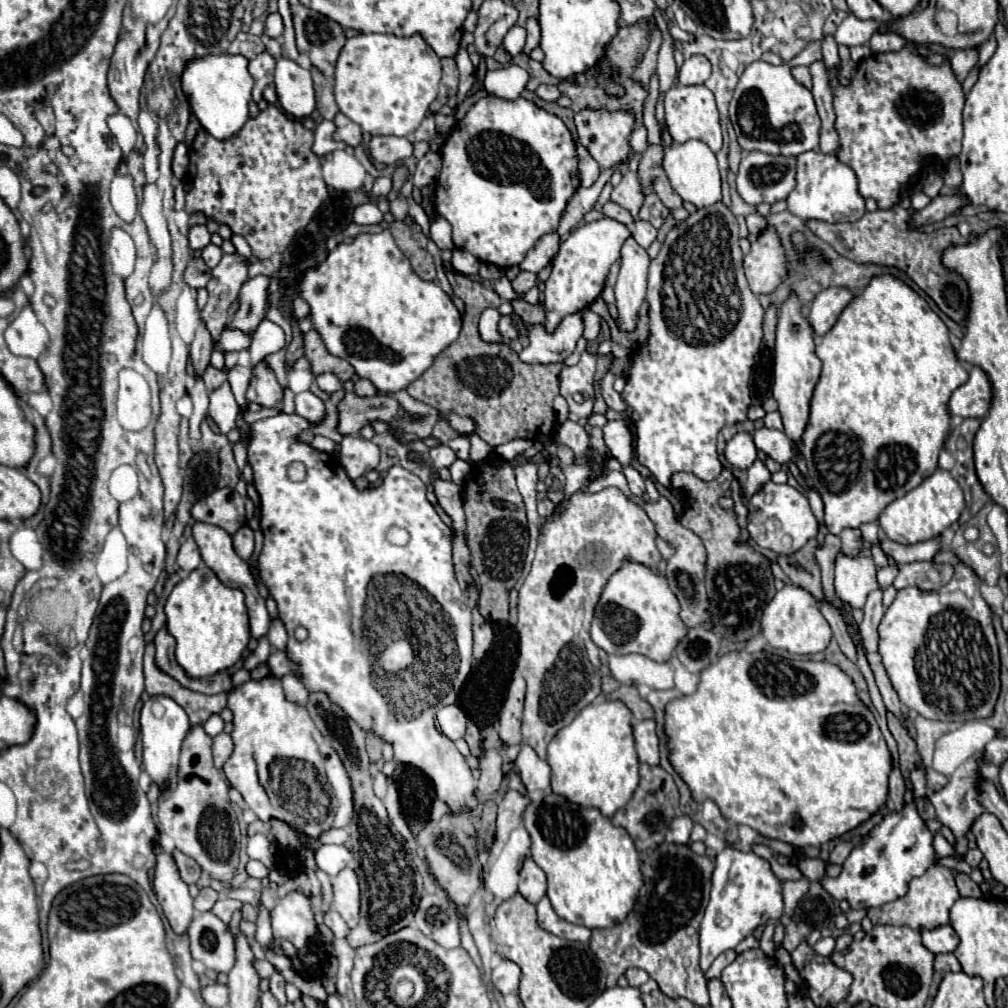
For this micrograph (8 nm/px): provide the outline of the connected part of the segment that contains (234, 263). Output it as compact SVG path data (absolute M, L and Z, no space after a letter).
M223 254L221 262L213 268L207 284L209 300L201 310L201 320L211 336L217 340L227 324L227 308L237 298L243 282L247 280L247 264L239 254Z

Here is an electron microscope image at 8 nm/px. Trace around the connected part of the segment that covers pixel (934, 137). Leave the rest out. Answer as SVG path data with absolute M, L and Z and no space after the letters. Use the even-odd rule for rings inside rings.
M907 44L899 52L873 54L861 60L851 86L839 86L833 90L833 106L837 116L835 128L841 144L837 158L857 174L859 194L863 198L873 198L879 208L891 208L899 202L901 186L925 166L923 158L943 164L951 156L957 156L963 140L963 104L965 96L949 66L949 60L945 60L941 66L929 66L923 58L913 54L913 44Z

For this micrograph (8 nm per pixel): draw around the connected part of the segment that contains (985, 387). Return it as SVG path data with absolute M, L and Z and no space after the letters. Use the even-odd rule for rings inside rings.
M971 368L969 380L961 384L949 398L947 410L951 416L983 418L991 402L991 384L981 368Z

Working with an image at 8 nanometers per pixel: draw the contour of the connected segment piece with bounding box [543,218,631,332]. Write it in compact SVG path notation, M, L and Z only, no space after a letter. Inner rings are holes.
M601 218L597 222L575 228L569 234L569 238L565 242L561 242L557 256L551 262L553 264L551 276L547 278L545 290L543 290L543 296L545 296L543 328L547 332L555 332L555 328L559 326L559 322L565 316L587 308L601 294L607 272L609 272L611 264L619 258L619 250L623 246L623 242L629 238L629 234L631 232L627 226L623 226L611 218Z

